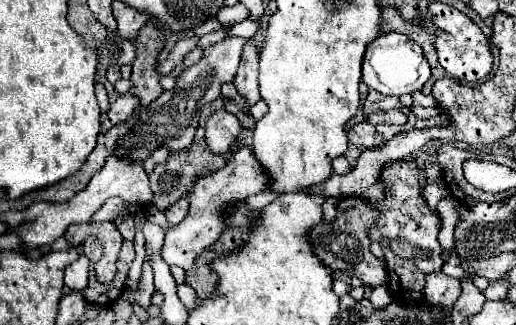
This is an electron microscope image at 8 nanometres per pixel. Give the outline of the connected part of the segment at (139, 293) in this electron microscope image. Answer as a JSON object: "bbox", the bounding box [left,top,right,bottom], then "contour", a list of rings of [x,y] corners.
{"bbox":[122,260,154,308],"contour":[[[150,260],[144,262],[144,268],[142,268],[142,284],[136,292],[124,292],[122,296],[132,304],[132,302],[138,302],[142,308],[146,308],[150,304],[150,296],[154,292],[154,282],[152,282],[152,266],[150,266]]]}

